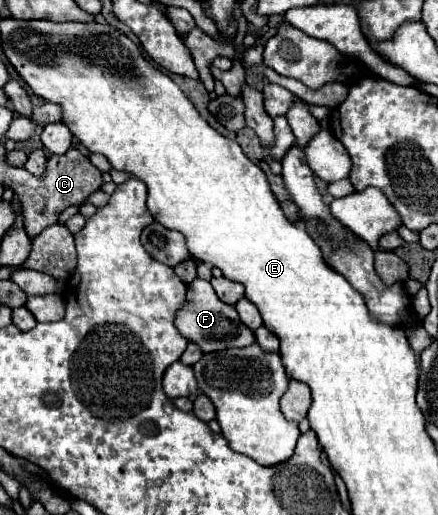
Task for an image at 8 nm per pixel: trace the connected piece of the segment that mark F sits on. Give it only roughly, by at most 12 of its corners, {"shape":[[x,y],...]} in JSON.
{"shape":[[194,279],[174,325],[202,353],[248,347],[254,333],[210,281]]}

